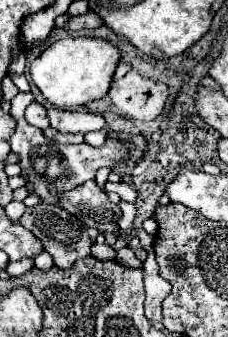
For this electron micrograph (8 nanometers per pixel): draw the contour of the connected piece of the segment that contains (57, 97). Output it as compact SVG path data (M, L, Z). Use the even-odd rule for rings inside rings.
M67 37L51 43L37 59L33 59L29 73L49 103L59 109L71 109L107 95L119 57L119 49L109 41L91 37Z

